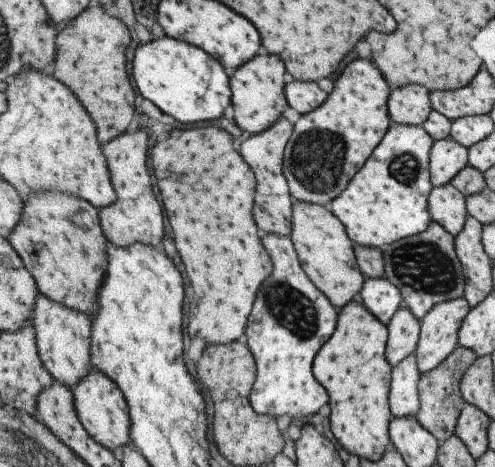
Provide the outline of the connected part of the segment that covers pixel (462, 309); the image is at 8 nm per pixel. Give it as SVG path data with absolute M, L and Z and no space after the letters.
M465 297L436 304L421 321L415 355L421 374L444 362L459 345L458 331L470 306Z

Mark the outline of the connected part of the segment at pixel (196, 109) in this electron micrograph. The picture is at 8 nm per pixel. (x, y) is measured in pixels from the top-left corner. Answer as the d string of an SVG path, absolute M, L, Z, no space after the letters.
M165 34L137 46L132 64L132 76L138 86L138 92L146 100L156 104L162 113L174 116L182 124L196 124L196 122L218 120L228 104L231 104L230 81L224 69L222 63L217 58L211 57L203 48Z

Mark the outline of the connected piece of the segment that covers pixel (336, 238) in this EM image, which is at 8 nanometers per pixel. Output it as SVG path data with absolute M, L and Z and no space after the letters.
M294 200L289 237L304 272L334 306L343 307L348 301L358 297L366 276L358 268L354 243L347 235L344 225L327 209L327 206Z

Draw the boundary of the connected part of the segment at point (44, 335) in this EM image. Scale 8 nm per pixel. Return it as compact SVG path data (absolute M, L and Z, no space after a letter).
M39 292L30 324L35 330L37 351L44 368L52 375L54 382L71 390L74 389L92 368L88 316L78 314L74 310L68 310Z

